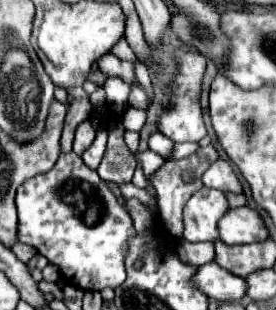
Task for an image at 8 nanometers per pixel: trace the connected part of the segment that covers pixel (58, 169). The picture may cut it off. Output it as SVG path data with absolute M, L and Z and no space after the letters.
M74 153L60 155L60 159L50 171L26 179L18 187L16 207L18 207L18 241L34 247L52 265L56 265L62 273L62 279L68 285L80 287L84 291L102 291L106 287L116 289L126 281L124 259L128 239L134 235L132 217L128 215L126 207L118 203L116 195L108 189L106 181L98 179L98 173L86 167L78 155Z

